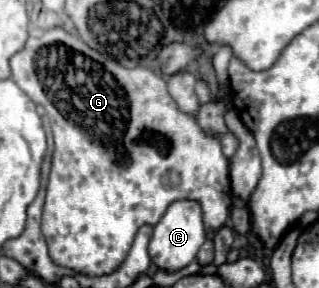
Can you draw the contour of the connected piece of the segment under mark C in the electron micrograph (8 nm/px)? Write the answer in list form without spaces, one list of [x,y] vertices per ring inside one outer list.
[[[179,200],[167,208],[165,216],[155,226],[153,238],[149,242],[149,256],[159,270],[177,272],[195,260],[197,250],[201,248],[203,242],[205,242],[205,228],[203,228],[201,206],[191,200]]]

